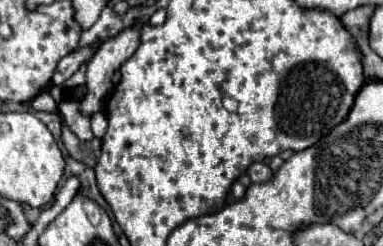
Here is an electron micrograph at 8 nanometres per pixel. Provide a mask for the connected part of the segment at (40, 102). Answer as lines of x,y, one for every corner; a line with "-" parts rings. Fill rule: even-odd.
41,92
33,102
31,102
31,106
35,108
35,110
47,110
47,112
57,112
57,104
55,104
55,100
51,98
51,94
49,92

